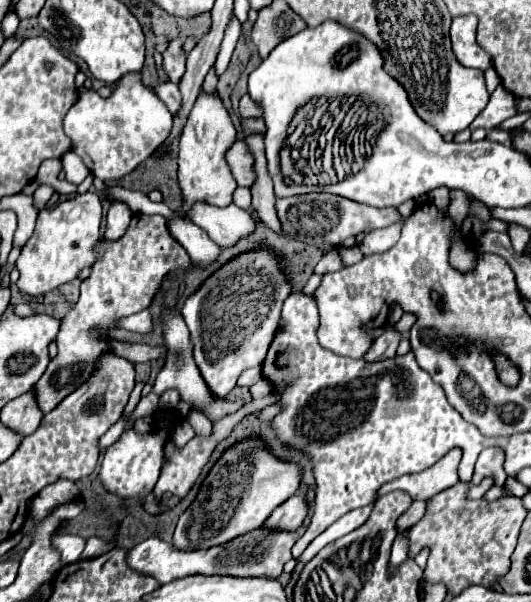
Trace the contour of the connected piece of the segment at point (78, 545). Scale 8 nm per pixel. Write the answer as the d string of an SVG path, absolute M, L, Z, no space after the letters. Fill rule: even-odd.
M52 535L52 547L60 553L62 565L70 565L80 559L84 539L78 535Z

